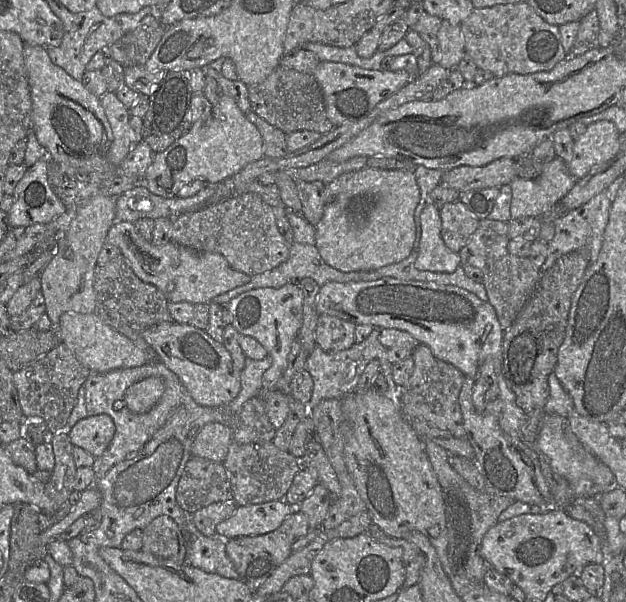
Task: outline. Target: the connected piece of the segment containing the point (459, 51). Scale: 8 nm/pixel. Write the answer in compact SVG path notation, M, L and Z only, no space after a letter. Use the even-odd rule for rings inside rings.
M441 20L437 37L441 53L438 64L449 71L456 69L465 55L464 38L460 25L452 25L447 20Z

